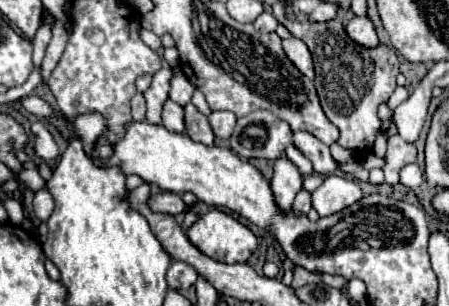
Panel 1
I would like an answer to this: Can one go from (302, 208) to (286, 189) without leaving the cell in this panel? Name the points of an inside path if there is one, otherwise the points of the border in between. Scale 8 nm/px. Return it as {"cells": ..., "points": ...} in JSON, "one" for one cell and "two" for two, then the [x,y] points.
{"cells":"two","points":[[292,208],[296,194],[302,189]]}

